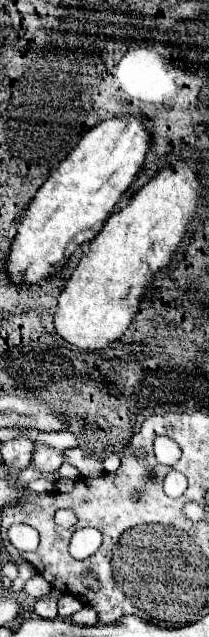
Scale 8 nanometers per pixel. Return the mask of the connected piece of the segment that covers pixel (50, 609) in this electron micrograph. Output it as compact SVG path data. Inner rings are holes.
M53 591L51 593L51 599L43 599L43 601L37 601L35 603L35 613L39 617L45 617L45 619L53 619L57 617L57 601L61 599L61 591Z

